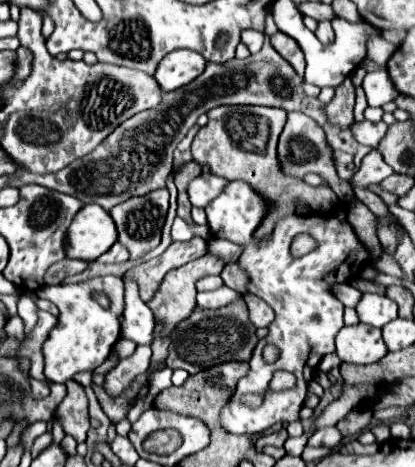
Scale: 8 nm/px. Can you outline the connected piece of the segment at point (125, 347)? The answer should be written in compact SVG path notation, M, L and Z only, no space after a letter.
M120 338L114 345L114 348L118 354L119 360L132 355L136 347L137 345L133 341L122 339L122 338Z

